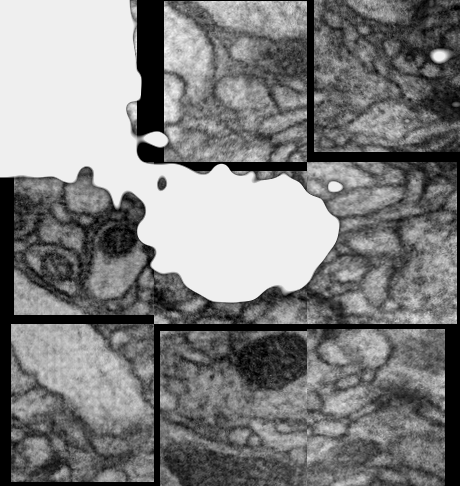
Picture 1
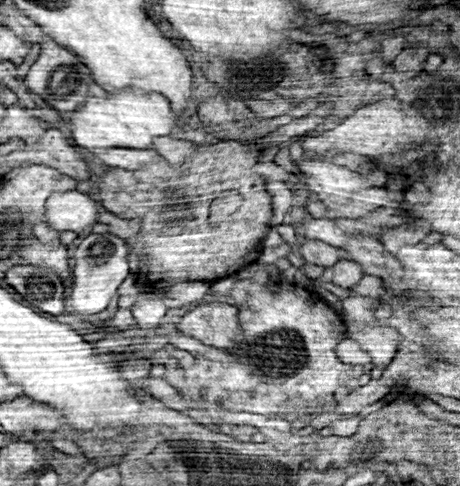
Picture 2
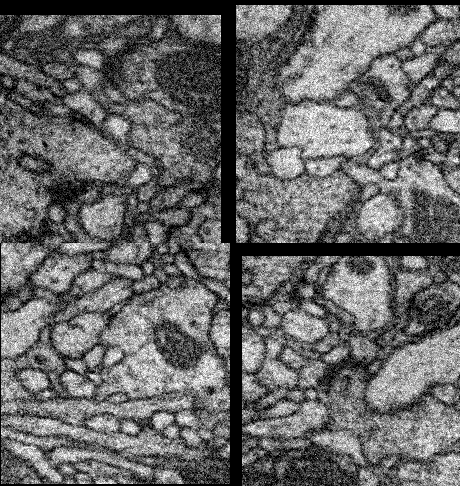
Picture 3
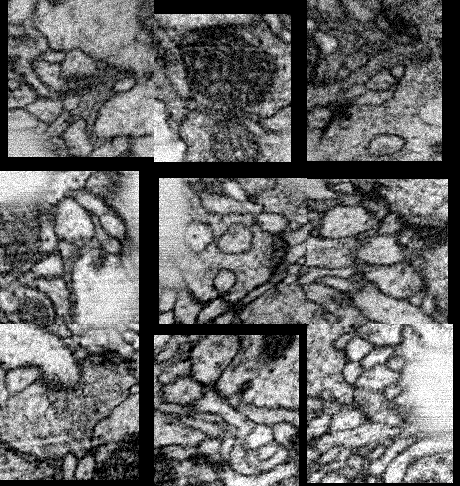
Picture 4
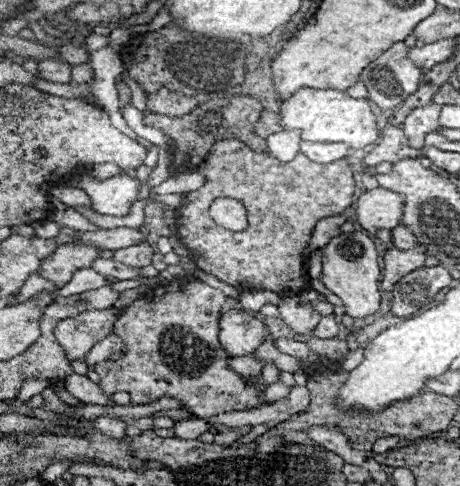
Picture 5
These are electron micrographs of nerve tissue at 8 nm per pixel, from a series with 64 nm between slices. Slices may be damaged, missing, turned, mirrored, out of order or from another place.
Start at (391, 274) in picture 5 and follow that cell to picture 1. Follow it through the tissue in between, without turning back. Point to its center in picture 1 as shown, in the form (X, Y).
(70, 235)

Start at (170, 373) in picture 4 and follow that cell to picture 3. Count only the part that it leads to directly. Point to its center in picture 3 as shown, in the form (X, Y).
(291, 359)

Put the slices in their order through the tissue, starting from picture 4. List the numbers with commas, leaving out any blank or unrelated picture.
4, 3, 5, 2, 1

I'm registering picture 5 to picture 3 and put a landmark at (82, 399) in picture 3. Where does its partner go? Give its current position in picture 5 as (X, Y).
(82, 401)

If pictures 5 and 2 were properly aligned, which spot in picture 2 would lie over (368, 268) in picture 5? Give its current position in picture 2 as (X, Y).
(85, 266)

